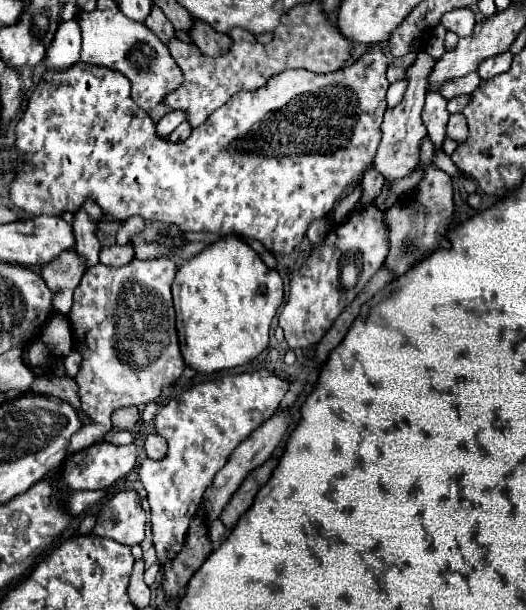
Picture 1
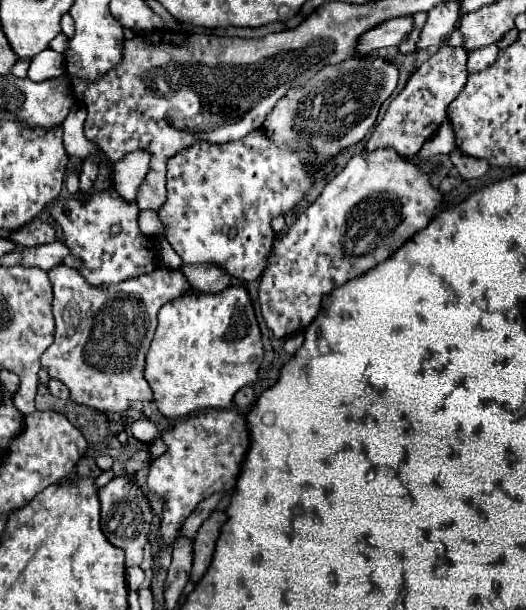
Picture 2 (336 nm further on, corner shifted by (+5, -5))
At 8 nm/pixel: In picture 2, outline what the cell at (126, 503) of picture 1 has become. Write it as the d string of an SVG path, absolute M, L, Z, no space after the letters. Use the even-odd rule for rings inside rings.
M138 451L134 453L130 459L126 459L124 463L124 477L116 477L112 479L108 485L100 487L98 495L100 495L100 505L102 505L102 533L108 537L108 541L112 541L116 547L124 549L126 553L126 567L134 567L142 563L142 553L144 553L144 545L150 539L150 529L152 529L152 511L148 505L148 497L146 491L132 479L134 473L138 473L142 469L140 463L152 463L154 457L150 455L150 451Z

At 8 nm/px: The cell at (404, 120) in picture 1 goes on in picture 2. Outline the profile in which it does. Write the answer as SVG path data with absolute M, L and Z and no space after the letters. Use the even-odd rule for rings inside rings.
M440 3L436 7L432 7L432 11L428 11L428 21L422 29L420 41L418 41L418 49L426 49L426 47L434 47L438 43L444 41L444 35L454 31L454 25L460 17L458 13L460 3Z

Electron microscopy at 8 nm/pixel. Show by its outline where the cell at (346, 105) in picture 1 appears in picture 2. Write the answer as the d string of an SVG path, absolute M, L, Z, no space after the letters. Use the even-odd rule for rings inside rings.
M252 131L246 137L224 145L200 141L180 151L168 159L168 199L158 213L164 223L168 243L186 265L212 263L242 283L256 281L266 265L266 255L270 253L276 237L270 227L272 217L292 211L312 187L314 175L304 171L304 161L308 161L308 157L308 151L298 155L278 149L270 139L266 139L264 131Z

